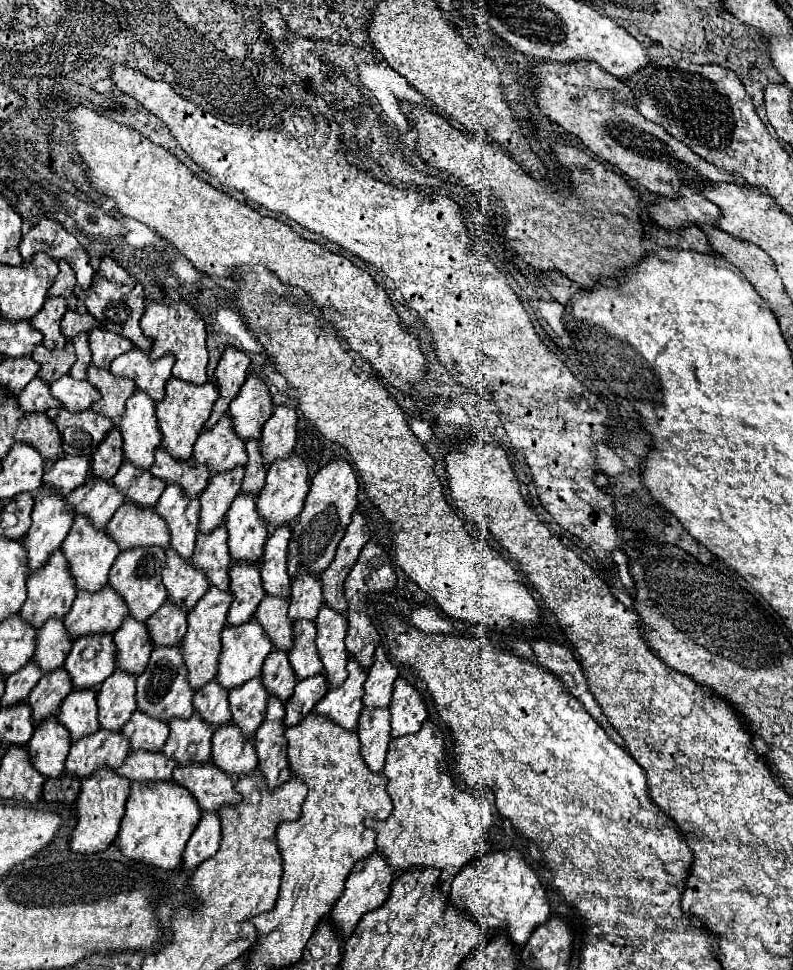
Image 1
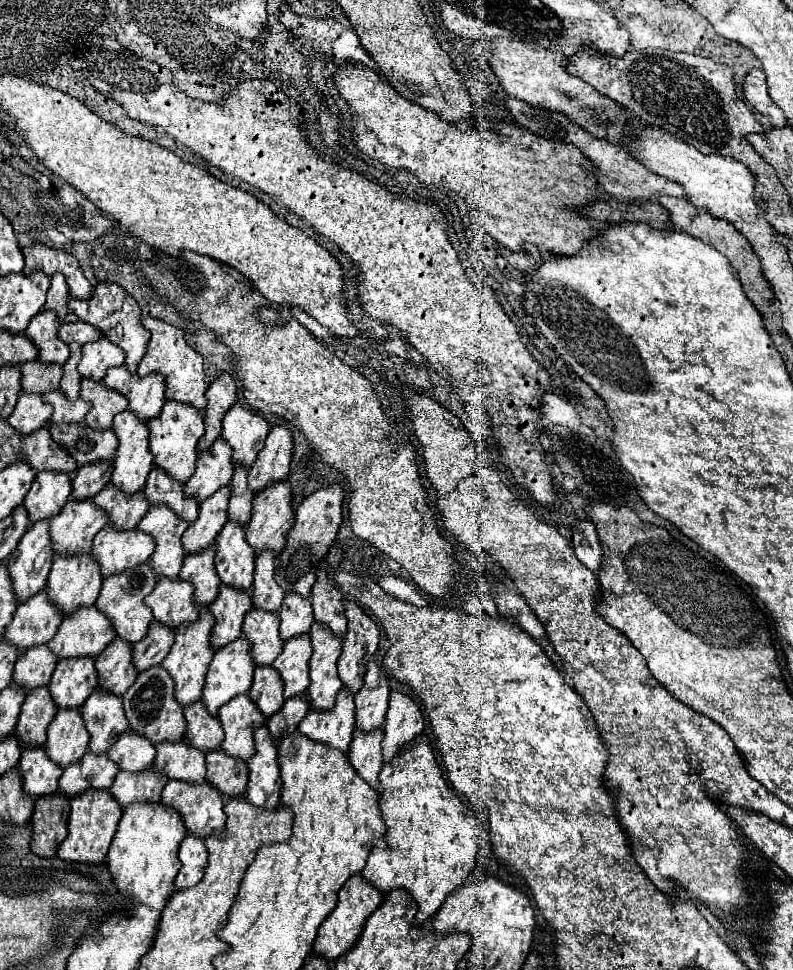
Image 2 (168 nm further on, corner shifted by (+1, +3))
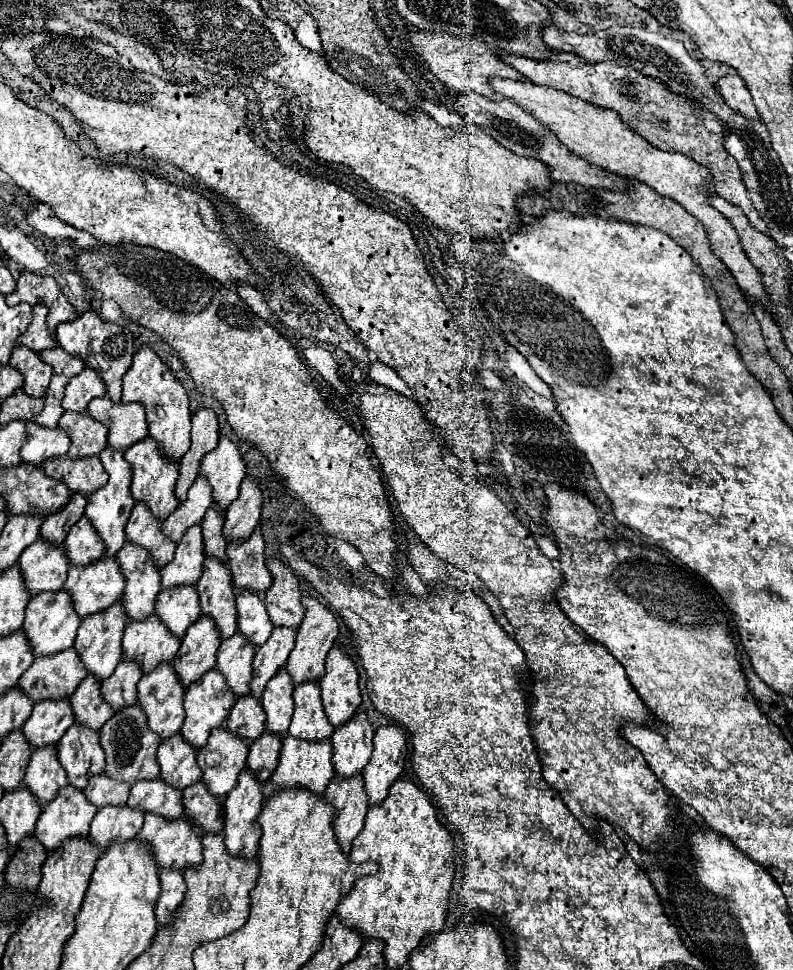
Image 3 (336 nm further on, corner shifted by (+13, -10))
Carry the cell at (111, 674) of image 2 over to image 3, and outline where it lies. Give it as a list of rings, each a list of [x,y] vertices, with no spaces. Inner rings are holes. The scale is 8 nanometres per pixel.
[[[88,675],[78,685],[74,695],[70,697],[70,705],[74,711],[76,723],[86,725],[94,731],[100,731],[102,725],[114,715],[112,707],[100,695],[100,683],[92,675]]]

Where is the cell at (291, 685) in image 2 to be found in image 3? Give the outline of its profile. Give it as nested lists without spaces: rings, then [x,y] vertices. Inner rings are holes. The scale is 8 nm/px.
[[[282,667],[280,673],[276,673],[264,691],[262,697],[262,709],[266,713],[266,731],[274,733],[278,737],[286,737],[288,735],[288,725],[292,719],[292,711],[294,711],[294,701],[292,701],[292,679],[286,673],[286,669]]]

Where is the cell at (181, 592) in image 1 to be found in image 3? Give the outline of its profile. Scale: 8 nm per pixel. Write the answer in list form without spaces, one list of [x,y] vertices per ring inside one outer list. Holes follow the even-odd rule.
[[[156,615],[128,623],[122,637],[124,659],[136,661],[142,667],[142,673],[150,673],[160,663],[172,661],[178,647],[180,639],[172,637]]]

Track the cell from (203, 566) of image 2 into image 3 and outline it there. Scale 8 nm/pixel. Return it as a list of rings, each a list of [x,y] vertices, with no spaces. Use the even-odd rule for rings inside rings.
[[[194,587],[164,589],[156,597],[154,613],[178,639],[184,637],[186,629],[200,619],[200,605]]]

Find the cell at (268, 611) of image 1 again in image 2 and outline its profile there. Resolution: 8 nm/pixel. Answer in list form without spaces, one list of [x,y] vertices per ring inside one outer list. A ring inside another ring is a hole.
[[[250,610],[244,616],[242,632],[252,640],[252,656],[256,664],[270,666],[284,650],[284,642],[278,632],[280,618],[270,610]]]

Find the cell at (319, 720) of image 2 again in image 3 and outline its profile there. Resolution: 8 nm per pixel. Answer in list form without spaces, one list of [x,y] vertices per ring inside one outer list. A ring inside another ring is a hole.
[[[288,735],[286,739],[282,739],[280,763],[278,763],[274,775],[270,777],[270,783],[264,785],[264,791],[262,791],[264,793],[264,801],[274,791],[292,789],[292,787],[302,787],[302,789],[312,791],[314,795],[322,795],[332,777],[334,777],[334,767],[332,767],[332,745],[330,745],[330,739],[326,739],[324,743],[322,741],[320,743],[308,743],[304,739],[296,739],[296,737]]]

